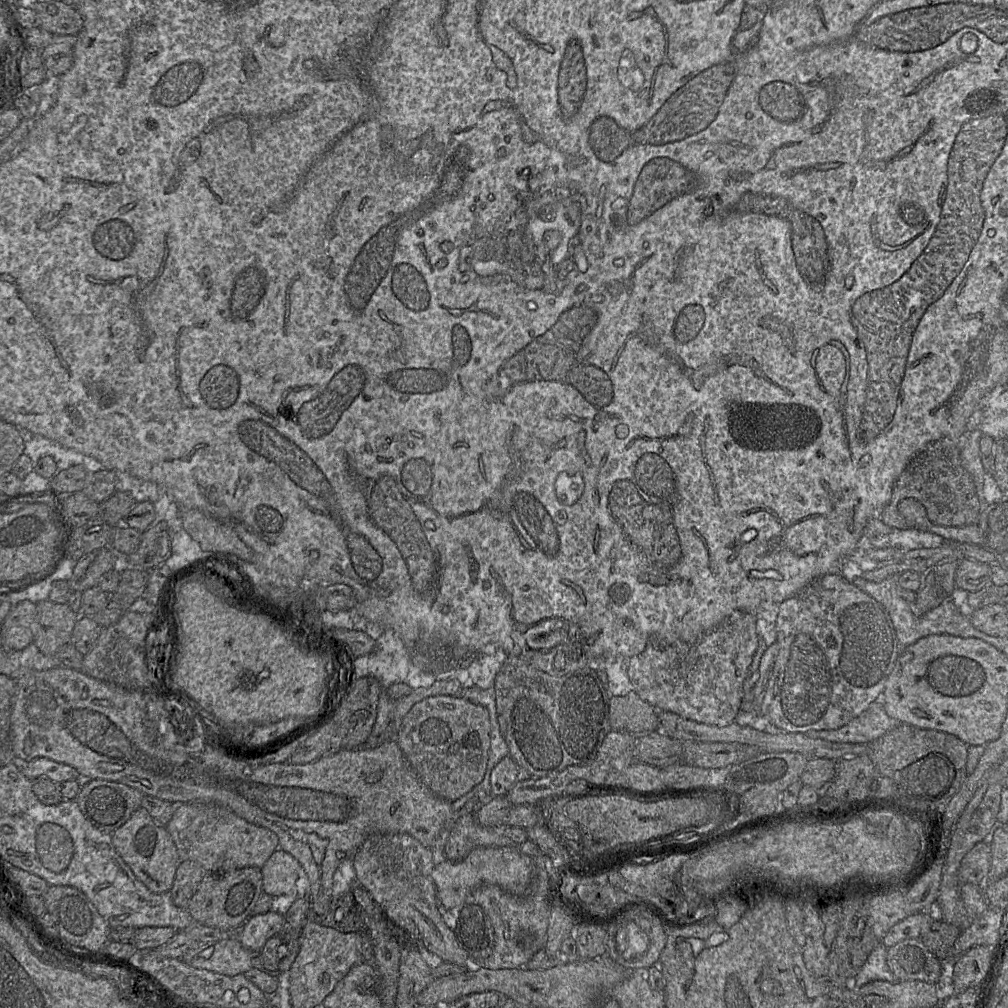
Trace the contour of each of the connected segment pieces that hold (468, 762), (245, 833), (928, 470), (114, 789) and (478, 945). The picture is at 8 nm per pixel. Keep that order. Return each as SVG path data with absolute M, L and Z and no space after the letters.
M433 696L416 703L402 720L396 742L421 782L435 795L453 802L484 778L490 749L491 726L488 711L459 696Z
M174 805L174 813L165 828L177 848L180 859L195 861L210 873L223 873L244 867L262 868L269 857L279 849L279 840L274 832L249 823L219 805Z
M942 437L928 444L910 460L895 481L890 501L881 511L879 519L891 528L908 529L898 511L899 503L907 498L913 498L924 506L932 524L962 527L977 522L980 515L980 501L974 481L962 465L960 448L955 439Z
M81 780L81 788L74 799L82 814L98 830L105 833L113 833L122 826L141 807L143 794L125 784L103 780Z
M465 902L457 910L454 933L461 946L476 962L483 962L494 948L494 929L481 906Z

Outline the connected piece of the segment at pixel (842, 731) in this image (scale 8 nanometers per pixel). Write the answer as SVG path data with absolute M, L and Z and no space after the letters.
M881 698L873 701L866 710L838 729L807 732L811 737L837 743L870 743L895 728L899 722L889 717Z

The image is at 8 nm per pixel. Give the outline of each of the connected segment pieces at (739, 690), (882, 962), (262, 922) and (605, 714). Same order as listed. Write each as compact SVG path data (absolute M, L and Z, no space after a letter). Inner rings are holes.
M737 610L715 629L694 644L649 644L646 649L627 660L627 674L633 691L655 710L673 712L685 719L715 726L735 722L743 701L743 685L758 648L757 617Z
M879 942L856 977L851 981L850 988L860 988L875 980L899 983L900 980L894 975L888 966L887 951L888 948Z
M269 911L249 917L235 936L253 954L260 953L265 942L278 935L285 925L285 915Z
M564 631L562 635L562 642L554 649L547 652L527 651L521 656L508 656L500 671L496 675L494 689L500 732L509 748L509 756L514 760L520 770L526 772L531 777L541 778L558 773L568 766L587 765L592 763L599 752L605 736L611 731L609 723L610 697L598 677L596 670L593 669L593 664L589 663L587 665L587 662L589 663L589 658L585 654L585 651L580 643L572 641L570 635ZM562 663L564 663L563 670L557 669L557 666L561 666ZM550 666L556 671L556 676L549 675L542 671L542 669L549 671Z

